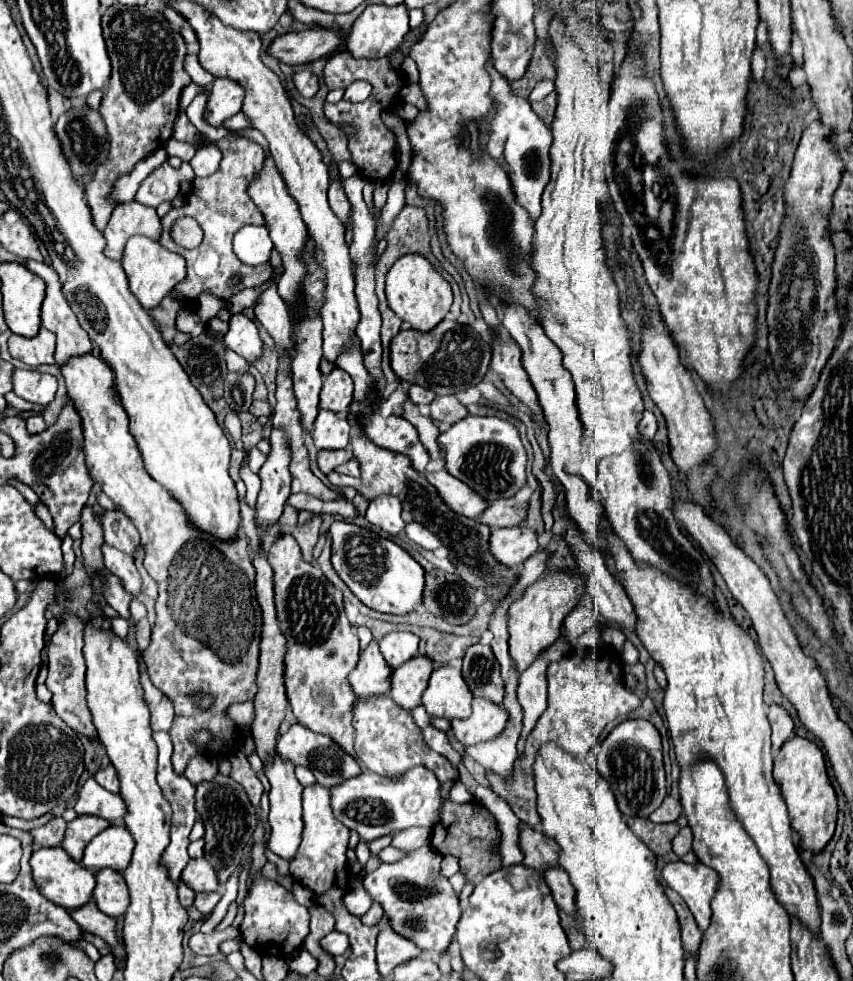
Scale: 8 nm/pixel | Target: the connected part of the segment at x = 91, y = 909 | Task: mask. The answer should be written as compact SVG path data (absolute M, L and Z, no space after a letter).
M91 900L89 904L83 904L75 910L71 910L71 918L85 930L85 932L91 932L95 936L101 936L111 948L113 948L113 954L115 954L115 962L119 964L121 958L125 956L125 950L117 944L117 938L115 938L115 918L103 914L95 902Z

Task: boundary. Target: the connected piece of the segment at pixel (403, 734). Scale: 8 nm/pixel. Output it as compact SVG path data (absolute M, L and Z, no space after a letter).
M379 694L373 698L365 698L365 702L355 702L353 728L355 728L355 754L367 770L381 776L399 776L413 766L427 766L431 768L431 772L439 776L439 780L447 786L447 790L455 784L457 770L451 768L445 756L441 756L439 752L431 750L425 744L421 730L413 722L411 714L407 710L401 710L401 706L397 706L389 696Z

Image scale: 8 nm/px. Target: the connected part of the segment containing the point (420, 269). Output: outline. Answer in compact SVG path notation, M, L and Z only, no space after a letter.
M407 254L391 266L385 282L385 294L389 308L403 322L409 322L411 328L421 332L429 332L431 328L435 328L445 318L453 302L449 282L433 268L433 264L427 258L421 258L421 254Z

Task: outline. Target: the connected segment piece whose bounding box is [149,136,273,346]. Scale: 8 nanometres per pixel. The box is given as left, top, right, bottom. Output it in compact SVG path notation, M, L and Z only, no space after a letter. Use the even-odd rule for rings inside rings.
M227 136L223 140L217 142L217 148L221 150L223 158L221 158L221 164L217 168L215 174L207 176L207 178L195 178L193 180L193 188L191 192L187 194L187 202L185 206L181 208L173 208L169 210L161 222L163 222L163 232L161 232L161 238L159 242L165 246L165 248L171 248L175 250L177 254L181 254L185 260L187 260L187 276L185 280L181 280L177 284L177 294L183 298L183 300L177 300L173 294L167 294L161 304L153 310L149 310L149 316L153 316L153 320L157 324L165 324L169 328L175 330L175 336L173 336L173 342L175 344L185 344L191 340L191 334L187 332L181 332L175 324L175 318L179 314L179 310L187 308L191 302L197 302L199 296L203 292L209 292L221 300L229 300L235 290L229 292L227 288L227 282L229 282L229 276L231 274L241 274L243 280L239 282L241 290L243 288L255 288L255 286L261 286L263 282L267 282L273 274L273 268L269 262L261 264L261 266L247 266L243 264L231 250L231 240L233 240L233 234L245 226L245 224L263 224L265 218L263 214L257 210L257 206L253 206L253 202L249 202L249 194L245 194L245 190L249 188L249 182L253 182L253 178L257 176L257 170L261 170L263 162L265 162L265 154L261 150L259 144L255 144L253 140L247 140L247 138L239 138L239 136ZM181 216L193 216L199 226L203 228L205 232L205 238L201 242L199 248L195 250L187 250L183 246L177 246L171 236L169 236L169 230L173 226L173 222Z

